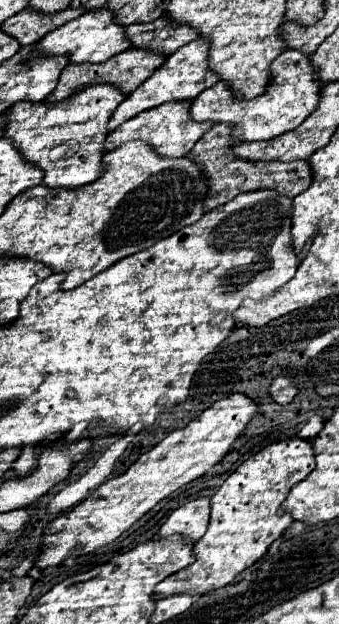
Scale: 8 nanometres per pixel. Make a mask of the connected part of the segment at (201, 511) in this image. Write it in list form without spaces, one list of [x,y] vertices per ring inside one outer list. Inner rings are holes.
[[[194,498],[188,504],[176,508],[168,516],[158,536],[166,538],[172,534],[184,534],[194,542],[198,542],[208,528],[208,518],[210,518],[210,498]]]

